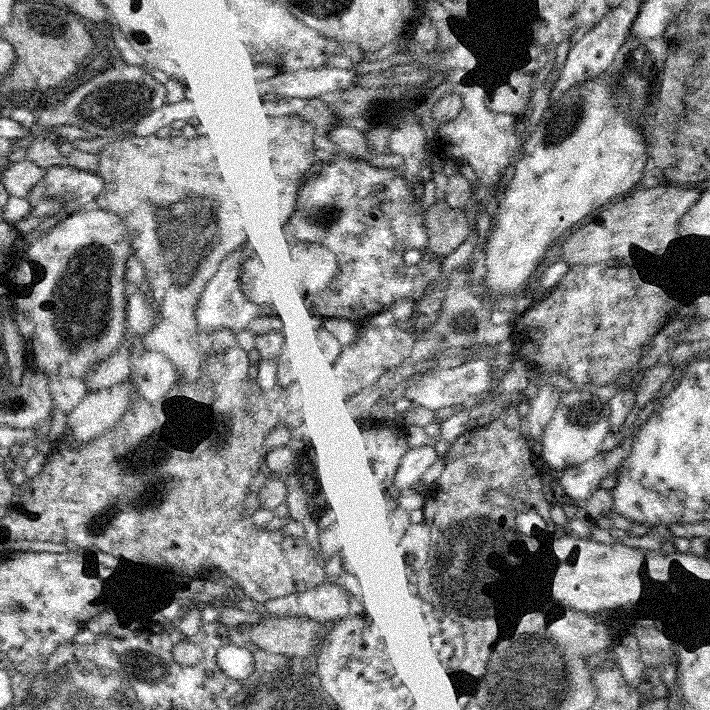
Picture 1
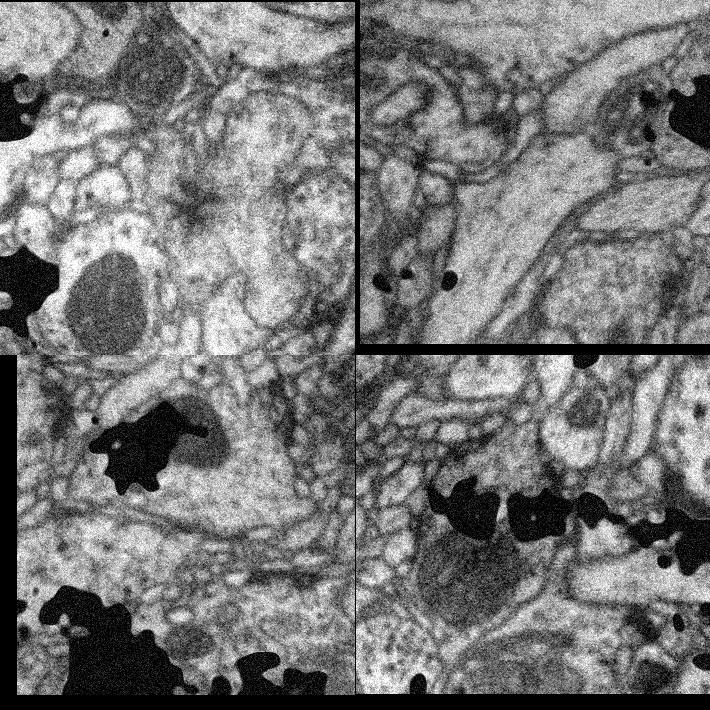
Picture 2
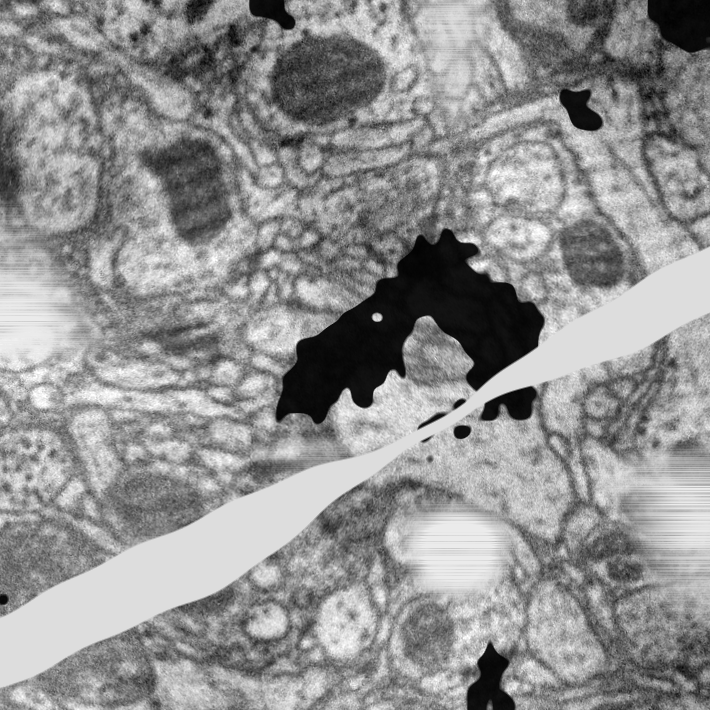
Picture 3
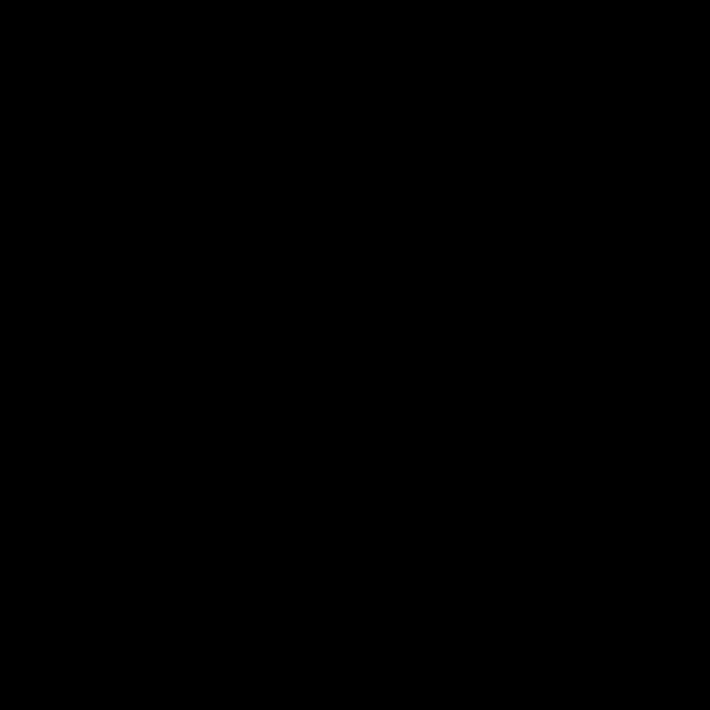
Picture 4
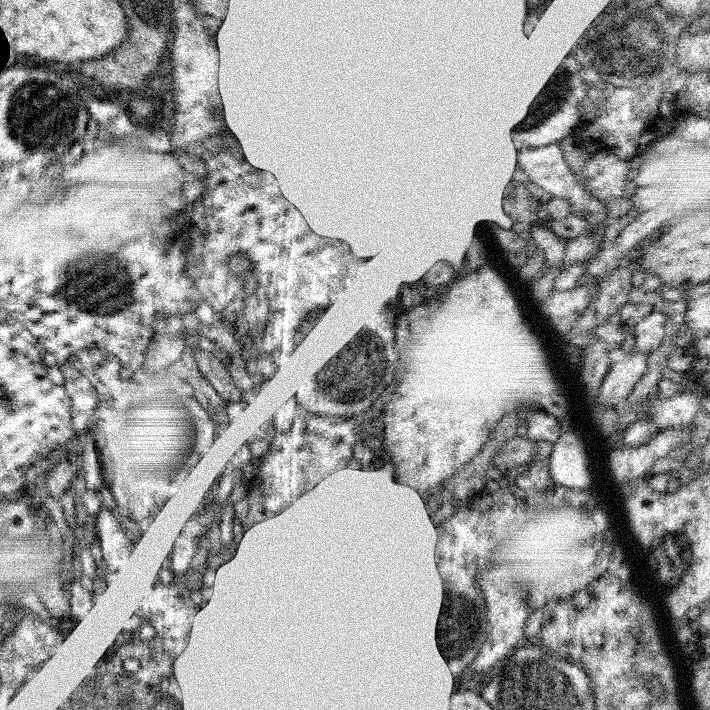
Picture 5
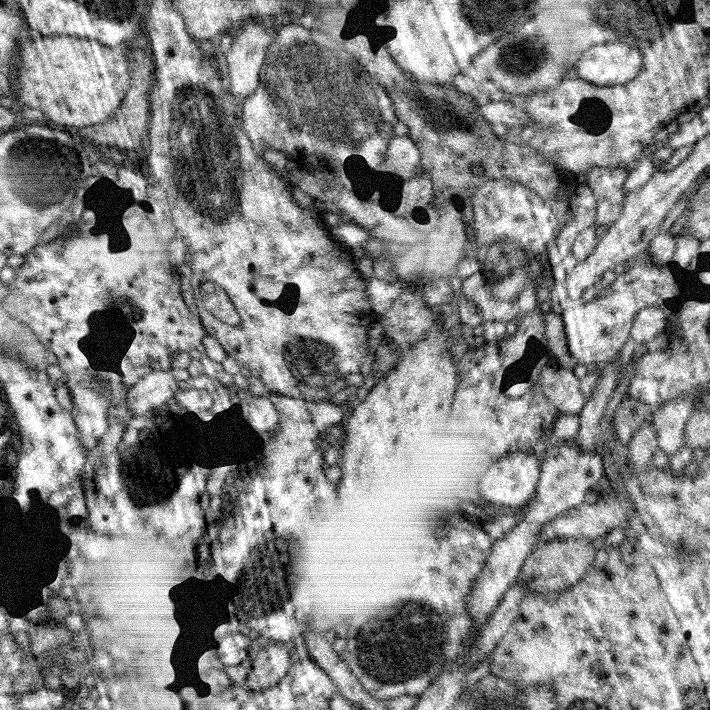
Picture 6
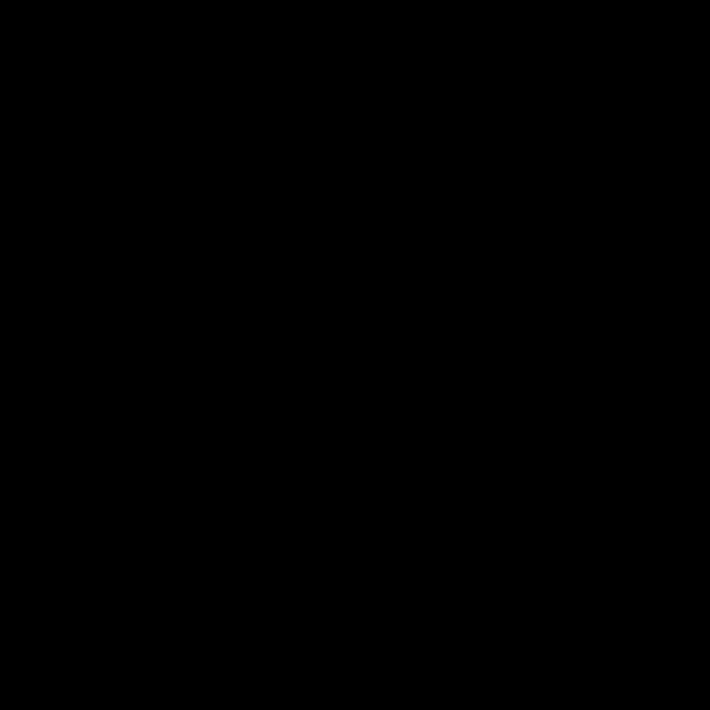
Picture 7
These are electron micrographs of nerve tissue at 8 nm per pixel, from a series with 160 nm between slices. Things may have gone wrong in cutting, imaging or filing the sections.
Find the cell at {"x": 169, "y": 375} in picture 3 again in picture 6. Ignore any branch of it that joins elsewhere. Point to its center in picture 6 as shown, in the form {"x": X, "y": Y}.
{"x": 271, "y": 665}

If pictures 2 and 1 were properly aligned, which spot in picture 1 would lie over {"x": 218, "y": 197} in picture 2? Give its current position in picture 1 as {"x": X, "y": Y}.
{"x": 189, "y": 192}

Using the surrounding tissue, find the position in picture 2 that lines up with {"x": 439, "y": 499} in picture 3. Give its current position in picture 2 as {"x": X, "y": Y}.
{"x": 510, "y": 322}

